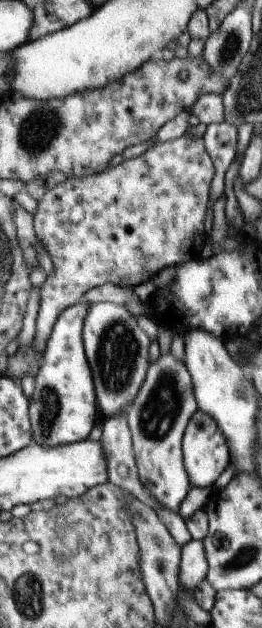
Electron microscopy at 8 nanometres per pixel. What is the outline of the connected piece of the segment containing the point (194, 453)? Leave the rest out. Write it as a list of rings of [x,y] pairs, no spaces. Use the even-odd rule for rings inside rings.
[[[197,411],[190,418],[182,440],[182,453],[185,470],[190,478],[191,486],[213,488],[215,480],[230,464],[228,438],[221,432],[214,418],[203,411]]]

